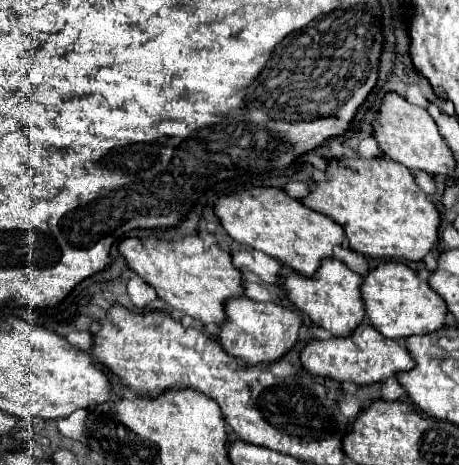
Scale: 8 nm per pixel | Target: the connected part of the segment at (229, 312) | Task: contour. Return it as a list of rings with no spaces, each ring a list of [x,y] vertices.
[[[247,297],[227,299],[225,315],[227,315],[227,319],[219,327],[217,341],[229,355],[241,357],[241,359],[249,361],[249,365],[271,363],[271,361],[277,361],[281,355],[285,355],[295,345],[299,327],[303,323],[303,317],[297,311],[285,309],[271,301],[267,301],[267,303],[251,301]]]

